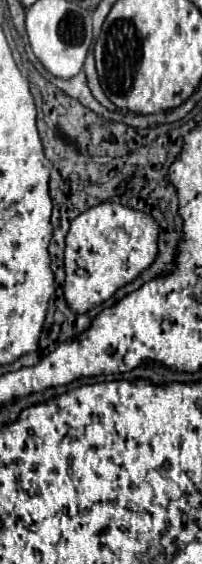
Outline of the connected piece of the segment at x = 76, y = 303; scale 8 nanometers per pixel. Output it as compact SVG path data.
M102 203L72 221L66 237L66 283L64 295L74 313L86 313L90 307L100 305L114 291L134 281L158 255L156 247L158 225L140 211L124 207L120 203Z

